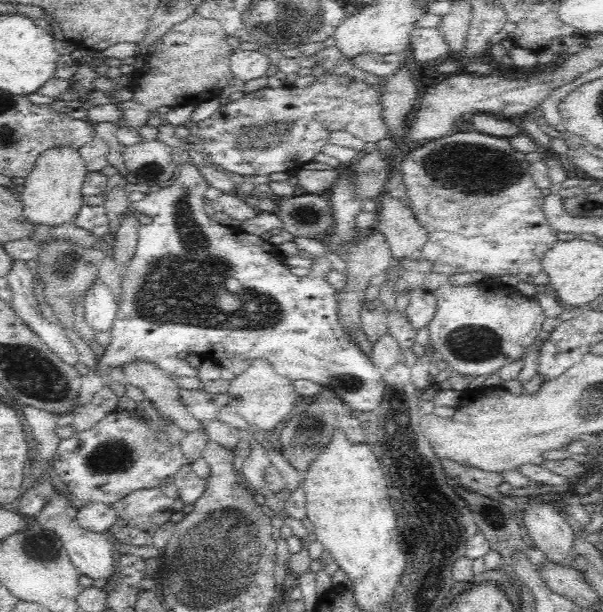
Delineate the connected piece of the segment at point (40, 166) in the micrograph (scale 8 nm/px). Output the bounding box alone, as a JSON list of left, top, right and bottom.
[22,146,88,228]

